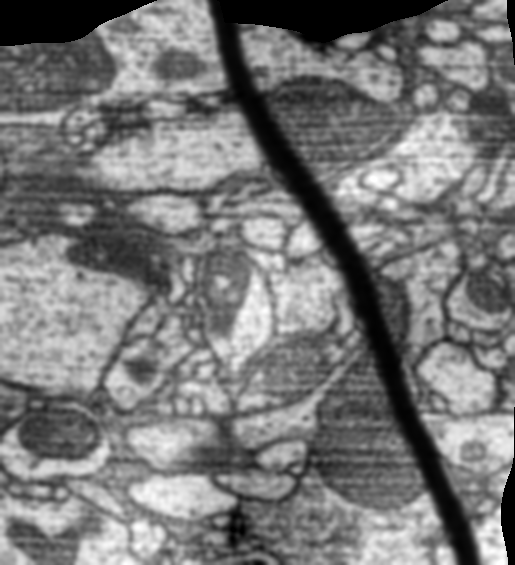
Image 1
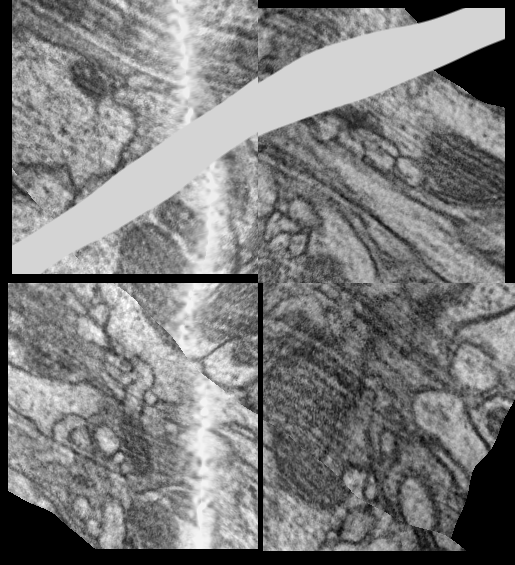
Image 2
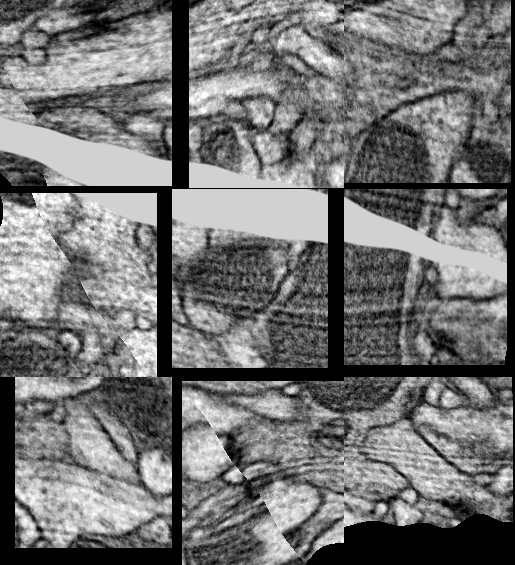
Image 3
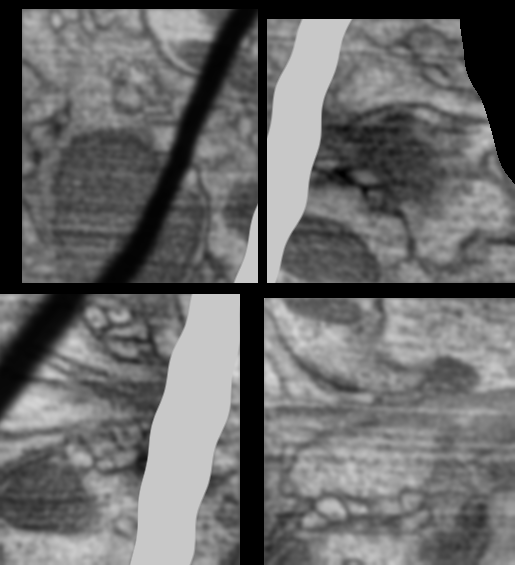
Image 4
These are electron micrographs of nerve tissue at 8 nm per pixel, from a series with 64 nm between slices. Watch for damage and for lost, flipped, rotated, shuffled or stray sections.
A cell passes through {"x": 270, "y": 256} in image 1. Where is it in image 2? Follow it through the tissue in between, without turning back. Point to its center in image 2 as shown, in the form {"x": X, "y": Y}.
{"x": 280, "y": 243}

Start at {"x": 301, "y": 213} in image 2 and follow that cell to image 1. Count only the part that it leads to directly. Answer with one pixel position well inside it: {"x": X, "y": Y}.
{"x": 267, "y": 231}

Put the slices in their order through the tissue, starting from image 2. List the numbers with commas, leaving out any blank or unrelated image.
2, 4, 3, 1

